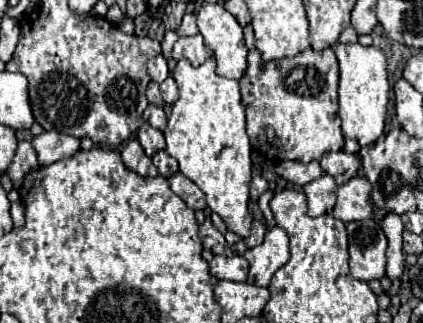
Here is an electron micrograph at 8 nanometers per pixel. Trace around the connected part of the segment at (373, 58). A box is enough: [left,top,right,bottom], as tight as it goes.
[333,44,389,146]

